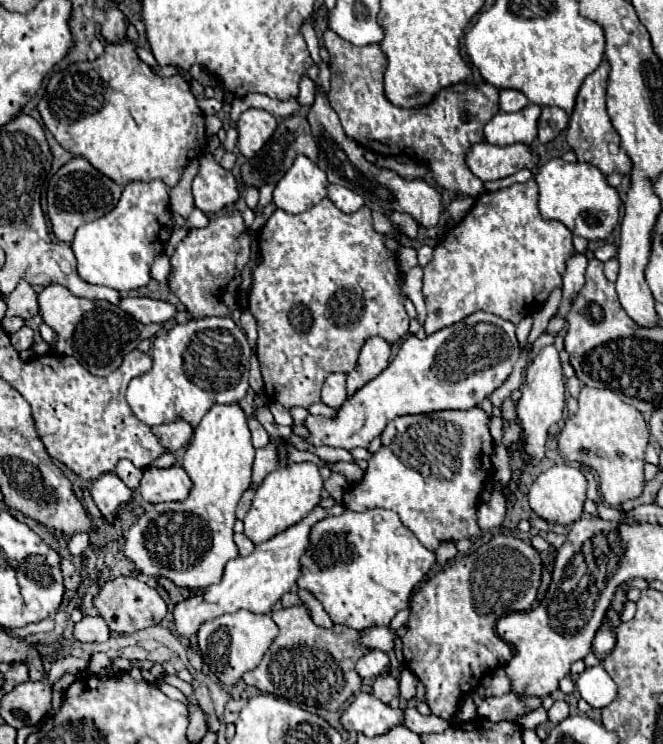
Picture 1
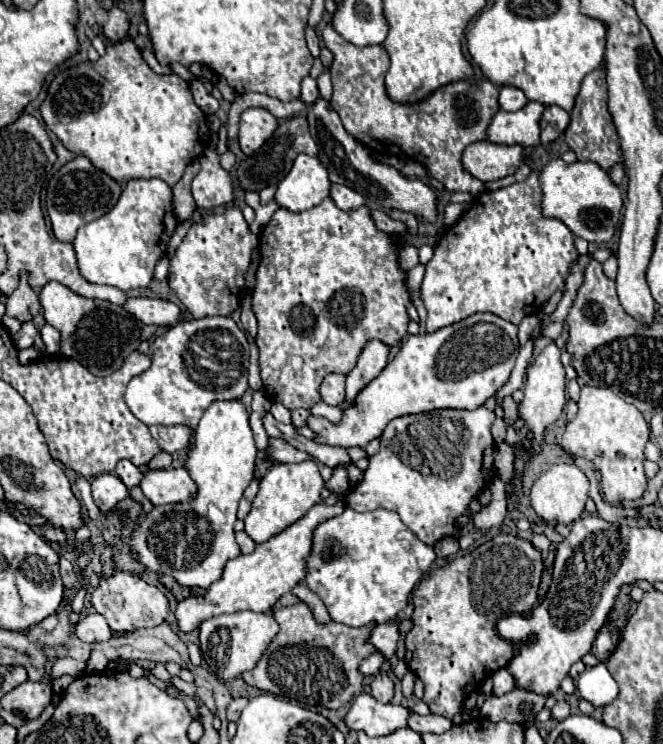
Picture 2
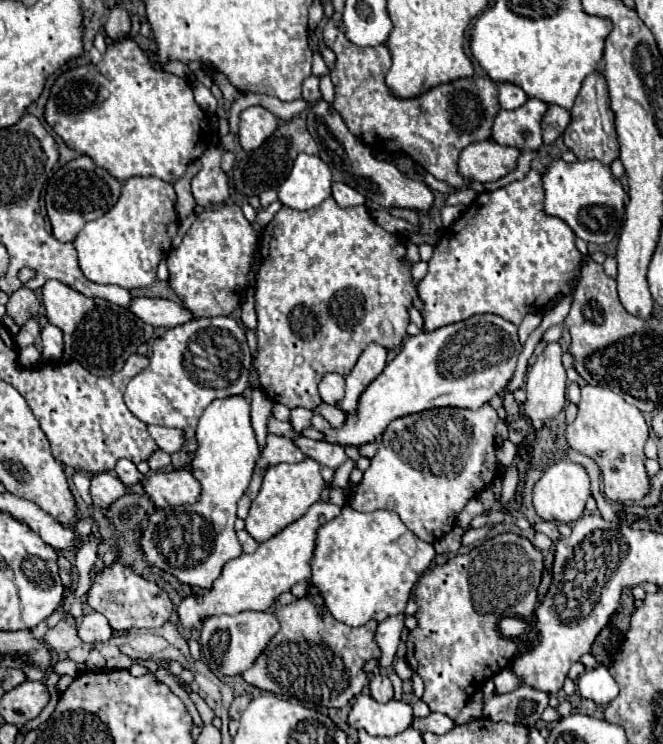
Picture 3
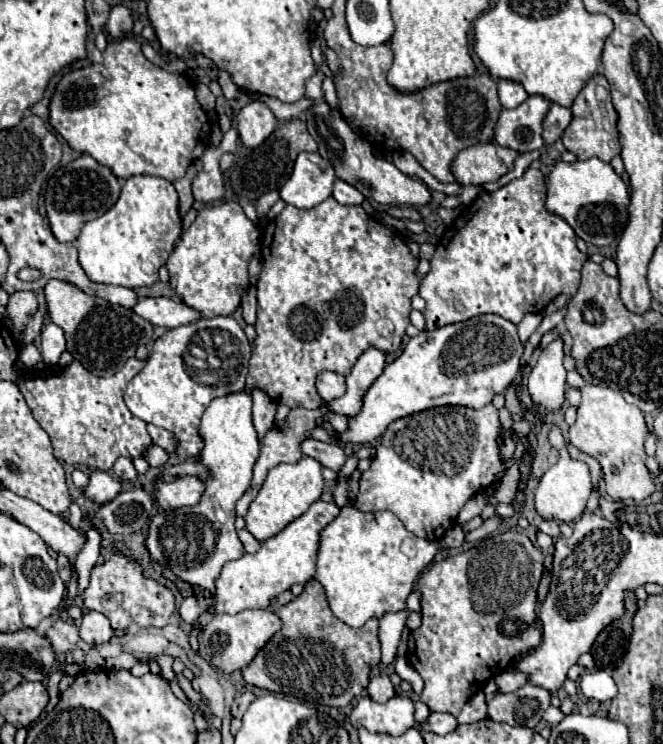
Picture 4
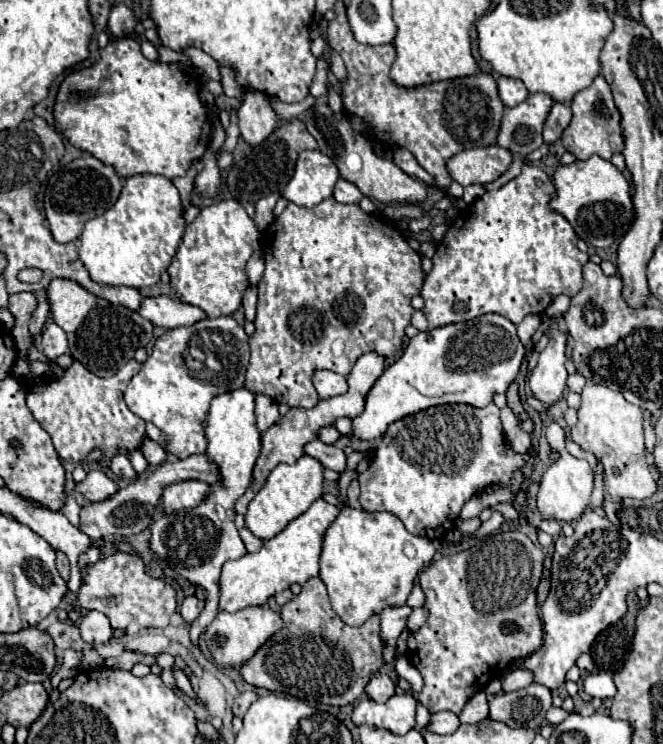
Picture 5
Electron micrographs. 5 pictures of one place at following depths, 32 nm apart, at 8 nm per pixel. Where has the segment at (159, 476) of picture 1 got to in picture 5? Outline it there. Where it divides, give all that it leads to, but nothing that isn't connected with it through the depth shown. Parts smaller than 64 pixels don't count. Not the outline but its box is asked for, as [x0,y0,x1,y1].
[162,480,208,512]

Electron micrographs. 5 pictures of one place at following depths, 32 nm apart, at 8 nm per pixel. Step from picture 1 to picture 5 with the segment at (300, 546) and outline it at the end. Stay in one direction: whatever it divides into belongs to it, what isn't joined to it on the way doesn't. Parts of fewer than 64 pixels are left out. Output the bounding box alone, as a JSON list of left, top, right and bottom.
[180,498,340,624]

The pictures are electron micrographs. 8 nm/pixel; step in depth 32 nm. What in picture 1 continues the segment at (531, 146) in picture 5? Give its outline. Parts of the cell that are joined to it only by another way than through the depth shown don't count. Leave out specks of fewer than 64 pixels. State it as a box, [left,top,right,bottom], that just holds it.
[486,104,542,146]

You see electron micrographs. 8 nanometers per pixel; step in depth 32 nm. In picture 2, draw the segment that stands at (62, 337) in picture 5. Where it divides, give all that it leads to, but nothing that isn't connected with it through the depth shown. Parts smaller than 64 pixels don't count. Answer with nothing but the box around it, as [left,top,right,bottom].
[40,324,60,356]

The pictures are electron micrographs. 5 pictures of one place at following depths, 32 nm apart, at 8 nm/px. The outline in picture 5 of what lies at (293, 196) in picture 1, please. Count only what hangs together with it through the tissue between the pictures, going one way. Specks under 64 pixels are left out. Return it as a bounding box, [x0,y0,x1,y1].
[284,150,340,208]

